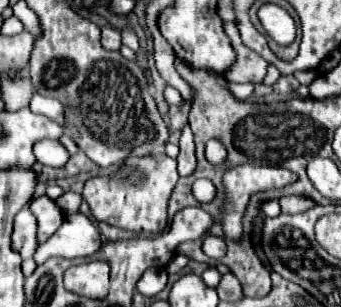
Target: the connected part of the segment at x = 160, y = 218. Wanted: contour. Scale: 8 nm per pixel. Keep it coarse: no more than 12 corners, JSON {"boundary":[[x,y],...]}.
{"boundary":[[169,156],[137,158],[141,184],[89,178],[97,222],[161,234],[179,180]]}

